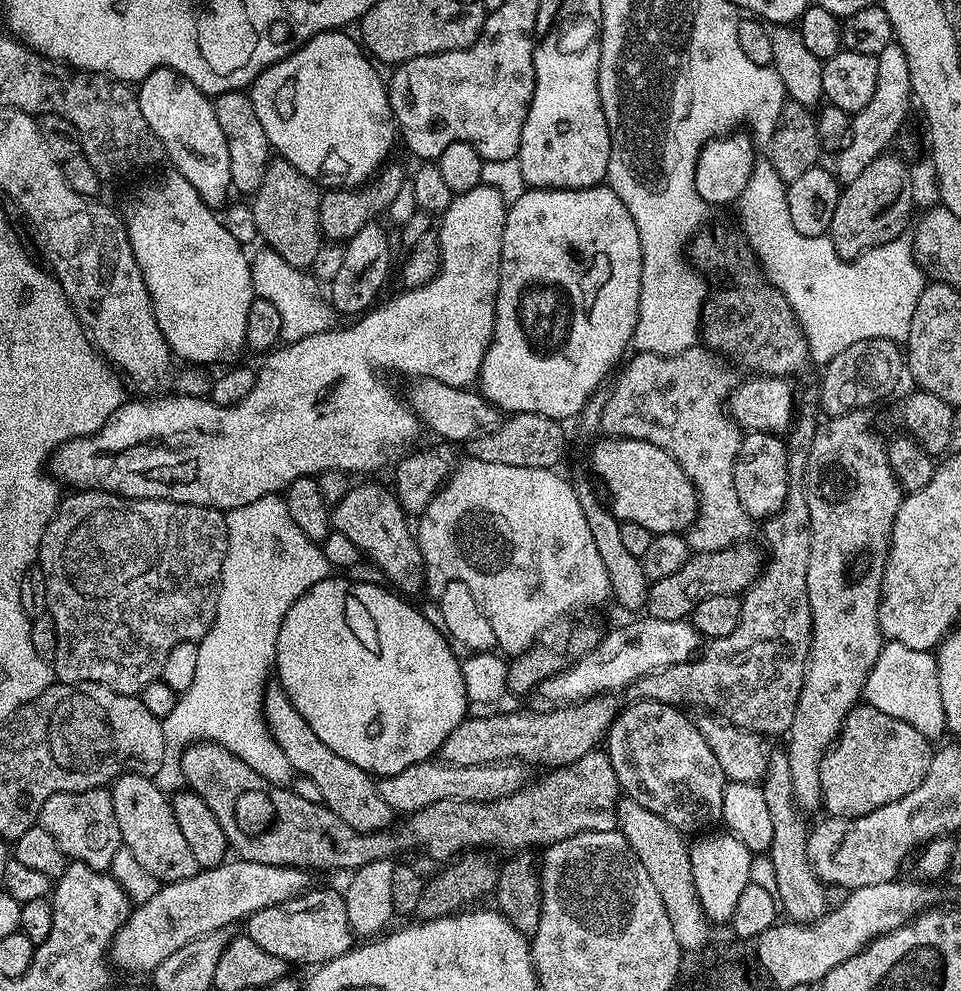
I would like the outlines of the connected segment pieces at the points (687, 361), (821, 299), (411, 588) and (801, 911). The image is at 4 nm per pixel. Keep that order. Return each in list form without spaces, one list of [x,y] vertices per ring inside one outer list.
[[[700,346],[687,348],[673,356],[636,352],[633,360],[629,359],[619,369],[621,372],[616,385],[611,385],[603,419],[605,425],[616,424],[620,431],[617,433],[621,437],[650,442],[666,450],[670,458],[674,458],[674,462],[682,466],[682,470],[696,487],[698,501],[698,515],[686,532],[688,547],[693,553],[713,552],[747,541],[754,524],[753,517],[742,510],[742,502],[738,502],[738,494],[734,491],[734,462],[742,439],[741,429],[726,411],[726,401],[734,387],[734,379],[711,355],[715,356]]]
[[[766,158],[753,163],[752,176],[739,196],[738,206],[742,235],[756,253],[768,282],[779,288],[794,310],[808,338],[808,354],[813,361],[826,362],[854,342],[876,338],[876,312],[884,312],[892,260],[908,260],[909,255],[916,258],[907,239],[891,240],[854,260],[843,260],[827,236],[807,236],[794,230],[786,181]]]
[[[353,483],[346,498],[342,498],[342,502],[331,509],[332,526],[335,531],[346,534],[346,538],[354,542],[357,550],[363,555],[365,552],[380,567],[381,574],[389,580],[387,583],[397,593],[412,598],[424,584],[424,555],[420,553],[420,545],[416,543],[410,524],[408,528],[409,521],[405,512],[401,510],[395,495],[385,488],[380,484]]]
[[[787,751],[772,752],[768,758],[768,769],[762,777],[766,806],[770,806],[770,822],[774,825],[774,838],[770,842],[766,859],[772,863],[772,880],[776,883],[774,895],[789,921],[794,924],[813,924],[829,911],[824,897],[825,885],[816,877],[812,863],[808,860],[806,842],[810,831],[805,813],[796,806],[792,793],[792,775]]]

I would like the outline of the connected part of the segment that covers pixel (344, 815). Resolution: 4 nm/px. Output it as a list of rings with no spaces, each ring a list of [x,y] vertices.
[[[276,682],[269,683],[264,689],[264,724],[268,727],[273,742],[286,756],[286,762],[290,762],[293,773],[300,775],[301,772],[302,775],[309,776],[313,786],[320,791],[319,799],[330,810],[334,810],[334,814],[338,814],[338,818],[342,818],[342,822],[346,822],[346,826],[354,826],[354,830],[359,832],[383,832],[389,827],[388,823],[394,819],[394,813],[392,807],[382,798],[377,781],[369,773],[354,766],[354,762],[346,762],[346,758],[334,754],[334,750],[330,750],[330,746],[326,746],[326,742],[322,742],[318,738],[318,734],[314,734],[314,730],[310,730],[306,718],[302,718],[302,714],[298,714],[298,710],[290,702],[286,690]]]

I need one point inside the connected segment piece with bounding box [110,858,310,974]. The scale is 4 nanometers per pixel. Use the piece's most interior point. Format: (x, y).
(181, 910)

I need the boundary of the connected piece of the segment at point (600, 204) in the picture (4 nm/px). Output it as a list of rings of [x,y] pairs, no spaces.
[[[607,186],[595,188],[532,188],[507,205],[508,217],[504,220],[502,258],[500,259],[500,285],[496,295],[496,321],[492,341],[480,367],[478,388],[483,397],[505,413],[536,412],[538,415],[563,418],[575,417],[582,406],[605,383],[608,374],[625,359],[624,351],[632,344],[632,335],[638,322],[640,305],[640,279],[642,278],[642,250],[634,218],[626,206]]]

